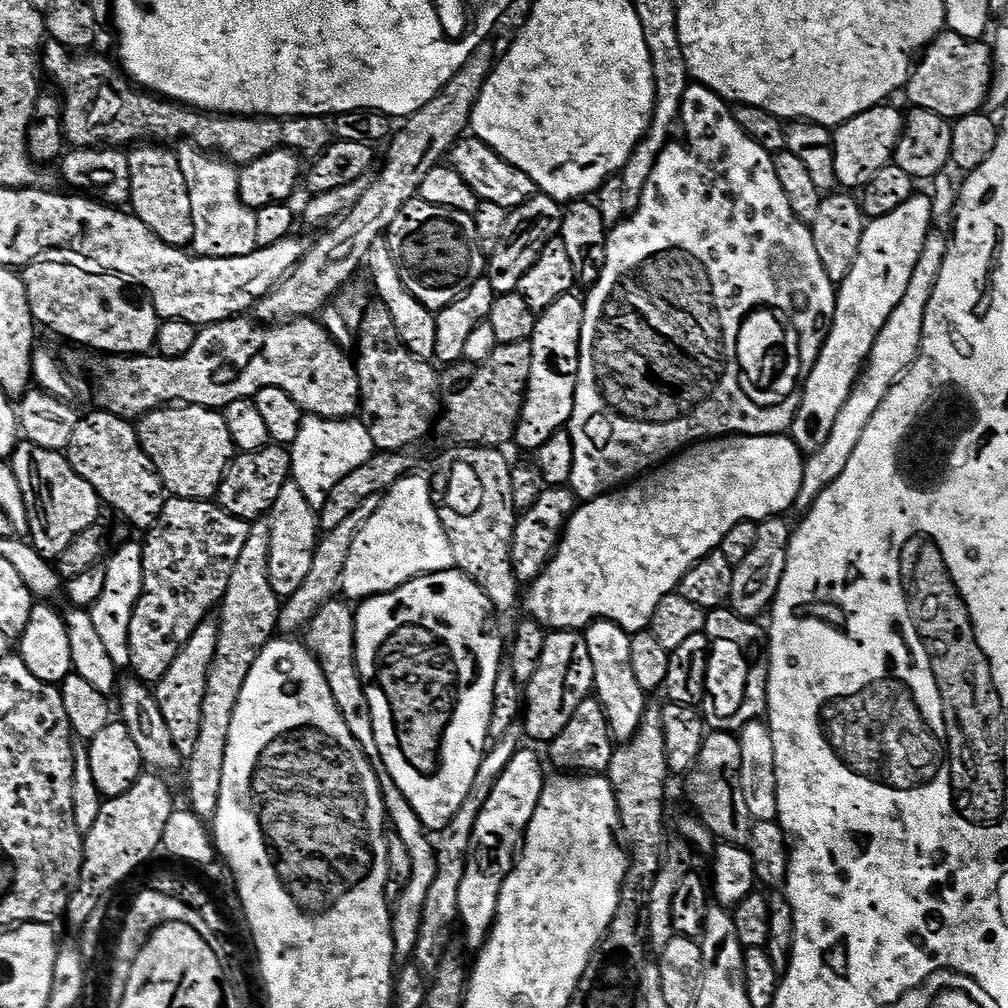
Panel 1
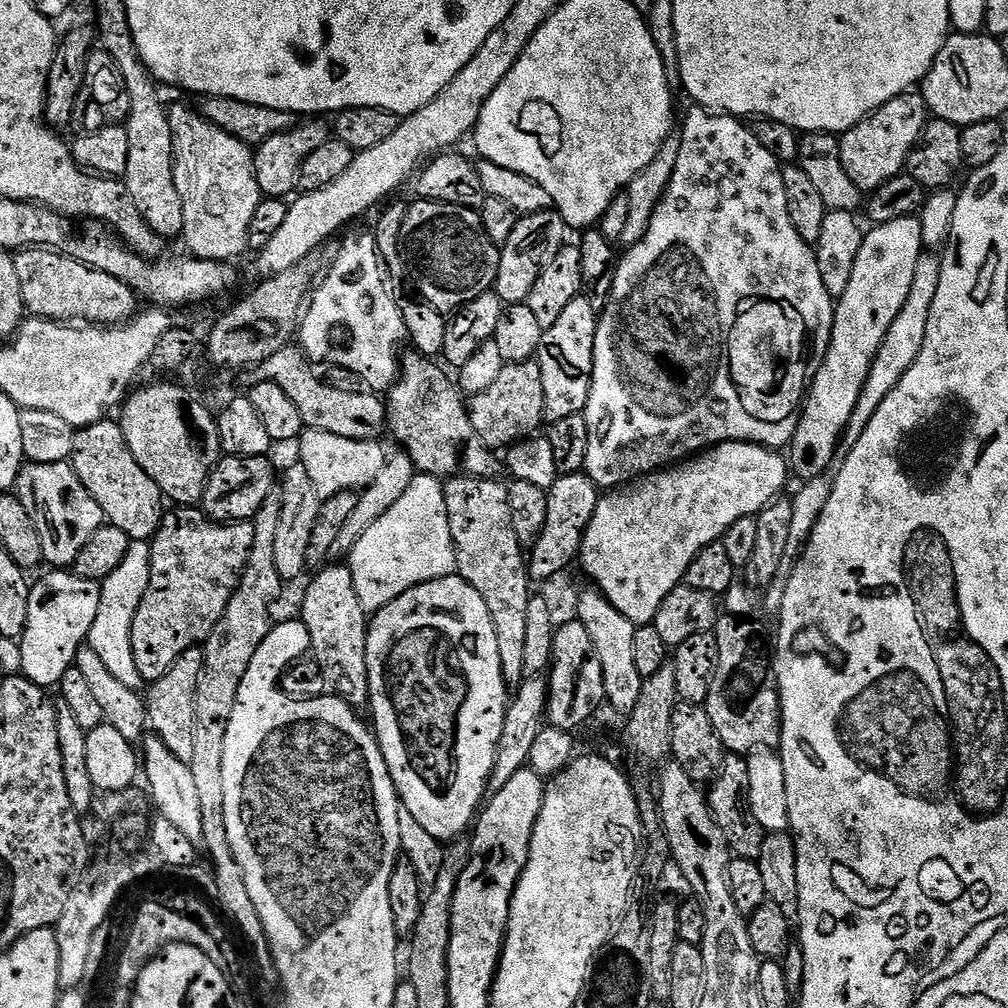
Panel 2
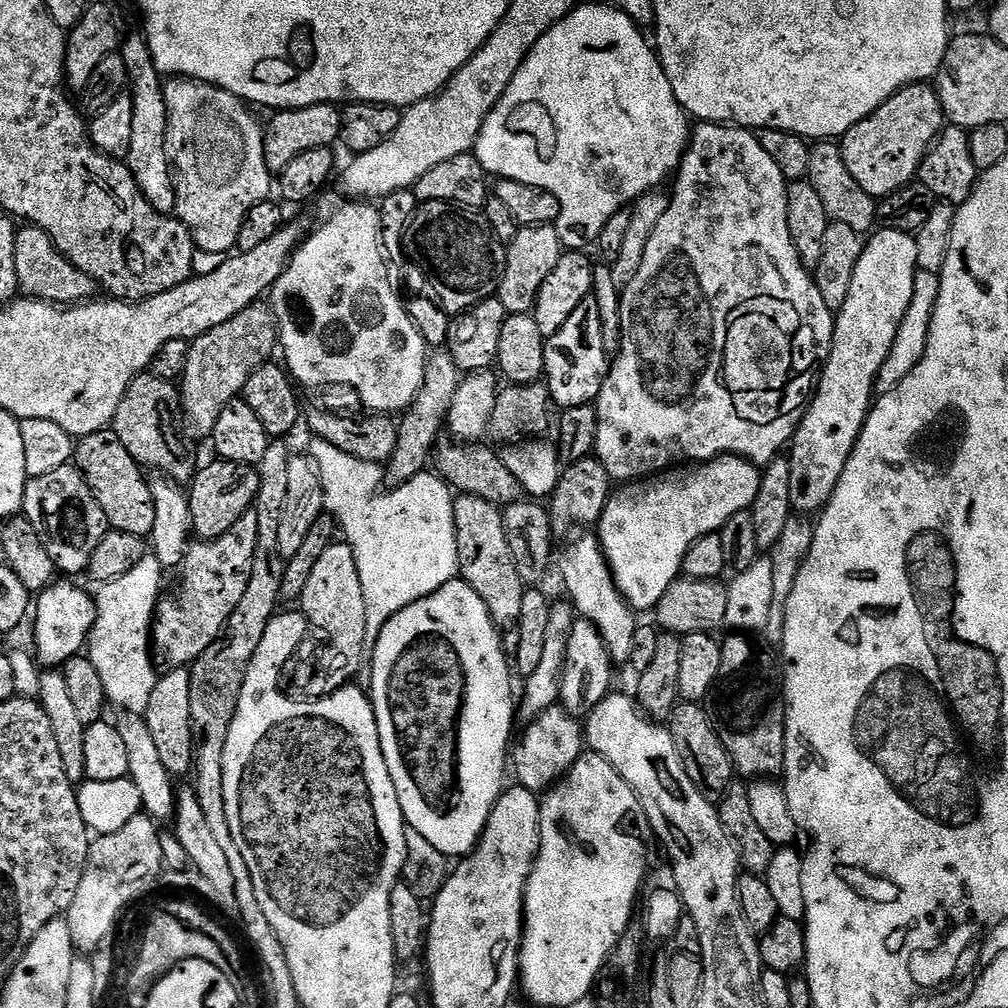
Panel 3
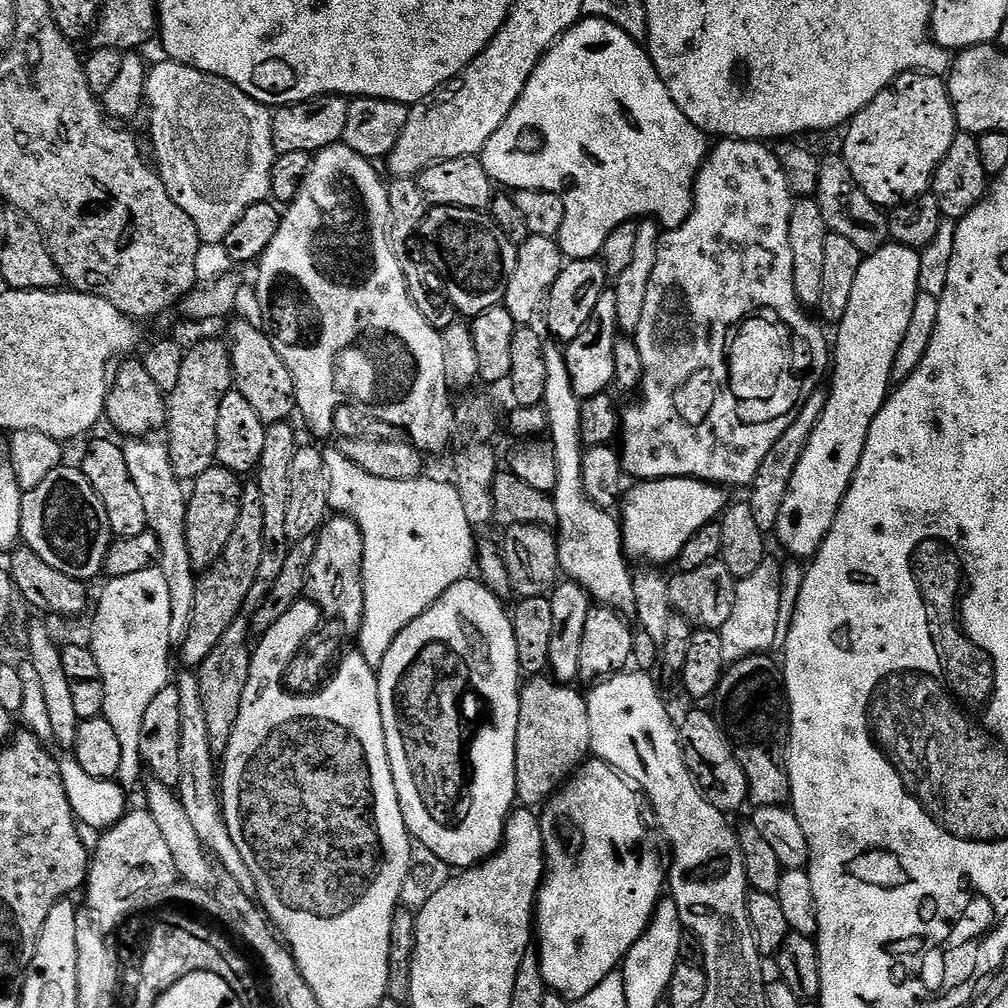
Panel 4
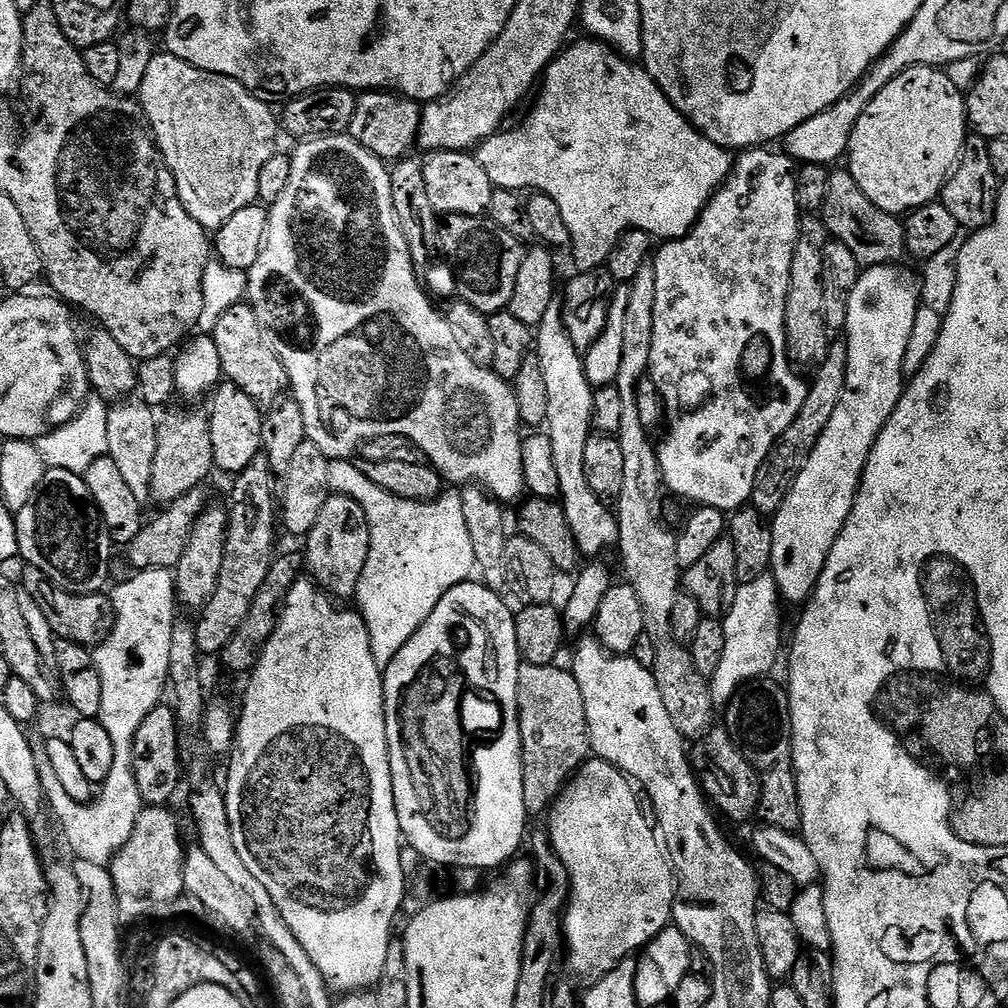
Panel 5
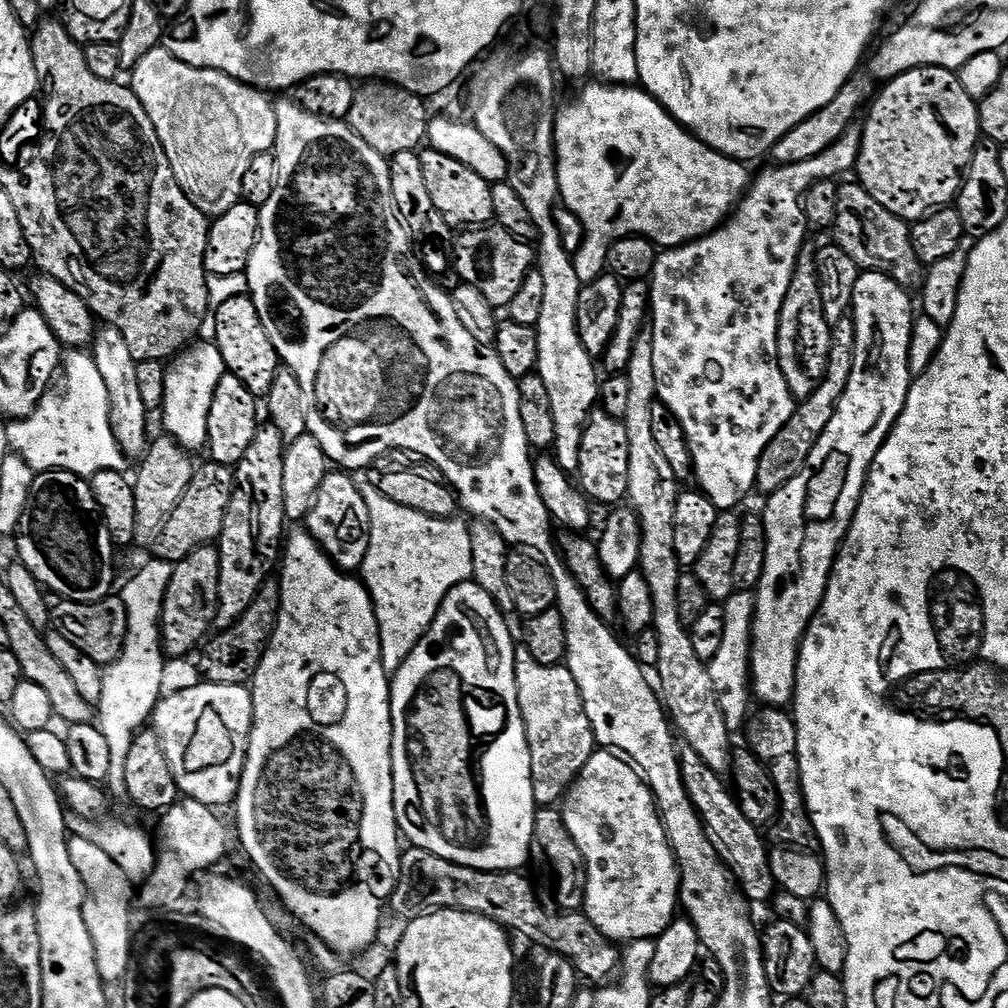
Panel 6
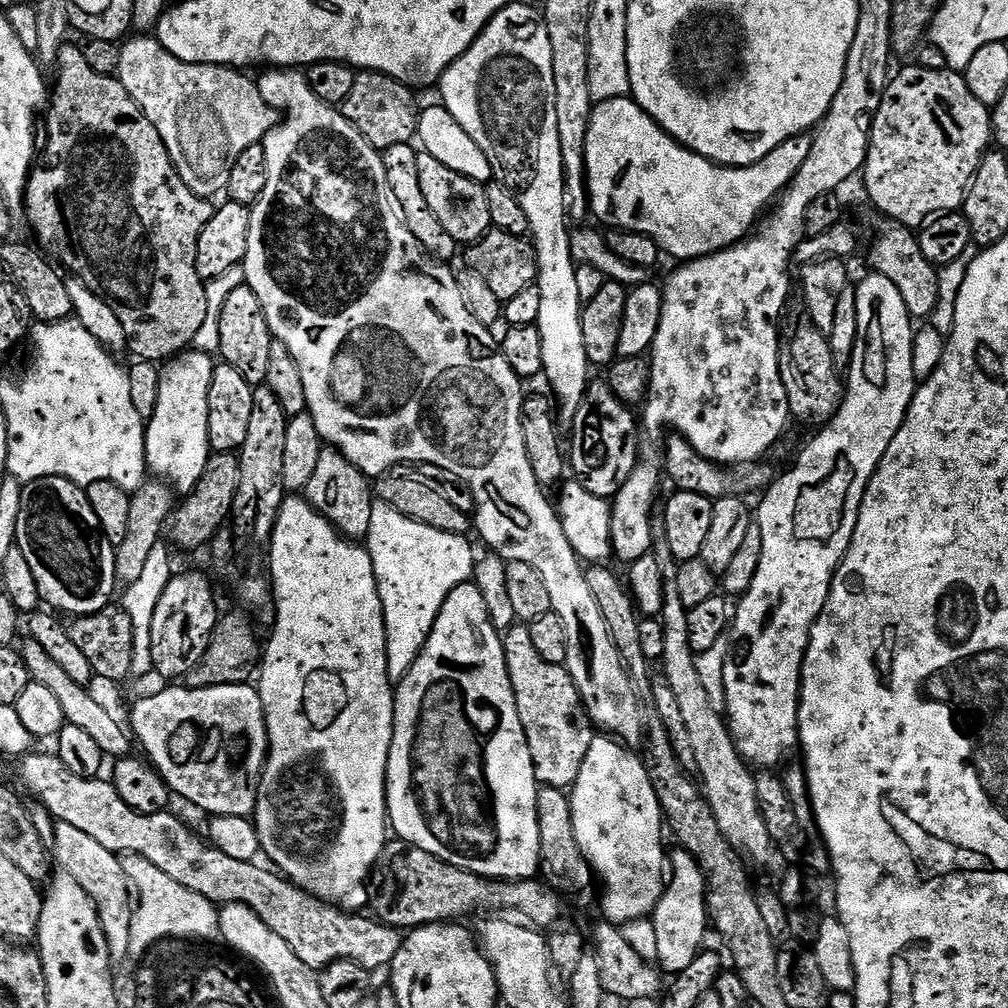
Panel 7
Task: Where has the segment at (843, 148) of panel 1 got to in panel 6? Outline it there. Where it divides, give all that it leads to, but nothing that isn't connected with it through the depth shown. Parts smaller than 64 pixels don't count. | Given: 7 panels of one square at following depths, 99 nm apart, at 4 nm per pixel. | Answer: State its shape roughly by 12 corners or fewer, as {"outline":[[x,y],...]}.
{"outline":[[951,68],[887,81],[858,183],[915,222],[951,205],[982,138]]}

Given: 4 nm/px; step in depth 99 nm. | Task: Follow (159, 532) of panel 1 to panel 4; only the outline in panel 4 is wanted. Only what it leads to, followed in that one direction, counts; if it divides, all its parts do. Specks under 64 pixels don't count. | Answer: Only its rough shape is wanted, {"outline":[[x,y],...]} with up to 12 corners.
{"outline":[[244,484],[238,526],[199,577],[178,656],[196,670],[245,611],[262,562],[262,494]]}

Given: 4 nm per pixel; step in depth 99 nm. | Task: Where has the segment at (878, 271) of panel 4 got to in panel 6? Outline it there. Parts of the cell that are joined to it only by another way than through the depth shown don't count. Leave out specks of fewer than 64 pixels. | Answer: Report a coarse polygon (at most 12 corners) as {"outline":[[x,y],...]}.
{"outline":[[861,271],[850,382],[767,497],[750,688],[788,706],[800,644],[906,406],[912,300]]}

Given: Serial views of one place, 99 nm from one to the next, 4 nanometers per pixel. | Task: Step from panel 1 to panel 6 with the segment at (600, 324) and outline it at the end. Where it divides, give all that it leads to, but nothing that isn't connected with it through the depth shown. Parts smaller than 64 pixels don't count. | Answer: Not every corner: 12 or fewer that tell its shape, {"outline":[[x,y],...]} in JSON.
{"outline":[[842,149],[755,173],[650,275],[659,403],[736,510],[797,406],[778,322],[805,192]]}

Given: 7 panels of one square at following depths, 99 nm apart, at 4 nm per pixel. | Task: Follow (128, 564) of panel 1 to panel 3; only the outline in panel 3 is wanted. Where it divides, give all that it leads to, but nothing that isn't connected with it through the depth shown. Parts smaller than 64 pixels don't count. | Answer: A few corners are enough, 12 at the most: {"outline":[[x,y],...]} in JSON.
{"outline":[[146,554],[99,585],[86,655],[108,704],[142,714],[165,573]]}

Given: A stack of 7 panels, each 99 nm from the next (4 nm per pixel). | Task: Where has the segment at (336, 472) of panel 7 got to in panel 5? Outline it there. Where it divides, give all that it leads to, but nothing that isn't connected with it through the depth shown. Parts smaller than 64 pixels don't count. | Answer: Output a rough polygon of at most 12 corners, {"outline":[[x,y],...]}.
{"outline":[[329,495],[308,531],[306,568],[351,601],[370,554],[354,498]]}

